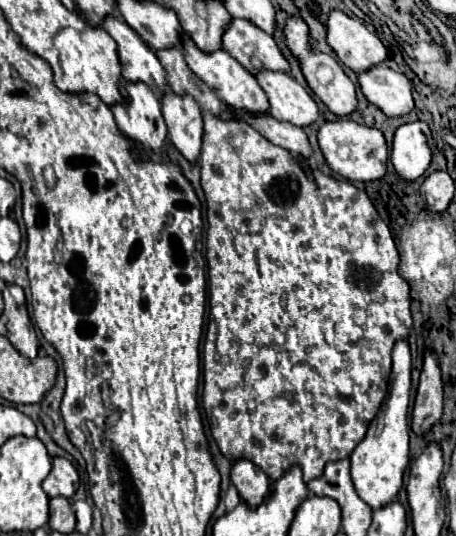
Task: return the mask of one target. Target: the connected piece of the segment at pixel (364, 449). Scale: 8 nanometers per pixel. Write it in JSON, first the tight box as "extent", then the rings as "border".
{"extent":[350,342,410,510],"border":[[[396,342],[392,350],[392,374],[390,374],[390,392],[388,400],[376,420],[372,420],[366,438],[354,448],[350,456],[352,480],[358,496],[374,510],[382,504],[396,500],[398,490],[402,488],[404,470],[410,462],[408,458],[408,404],[410,404],[410,348],[408,342]]]}

